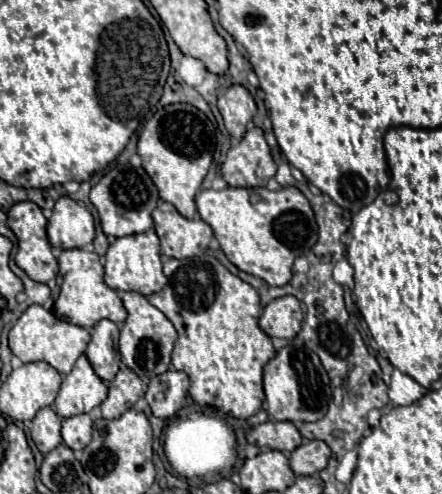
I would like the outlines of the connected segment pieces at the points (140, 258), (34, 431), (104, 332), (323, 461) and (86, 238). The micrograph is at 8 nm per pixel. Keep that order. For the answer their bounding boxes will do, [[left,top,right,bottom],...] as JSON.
[[104,230,166,296],[30,408,62,454],[86,320,120,382],[290,440,330,476],[46,196,94,250]]

